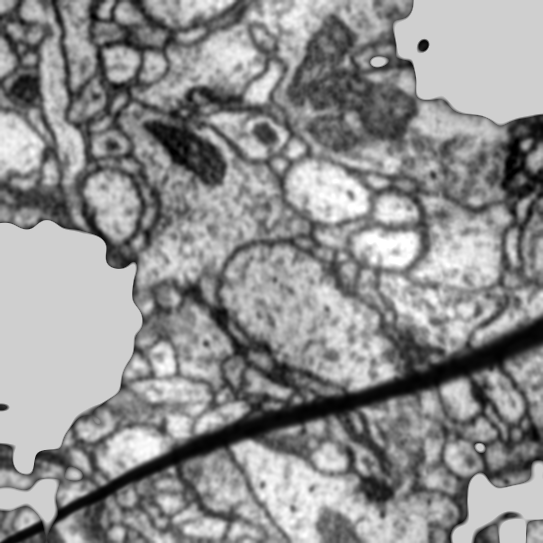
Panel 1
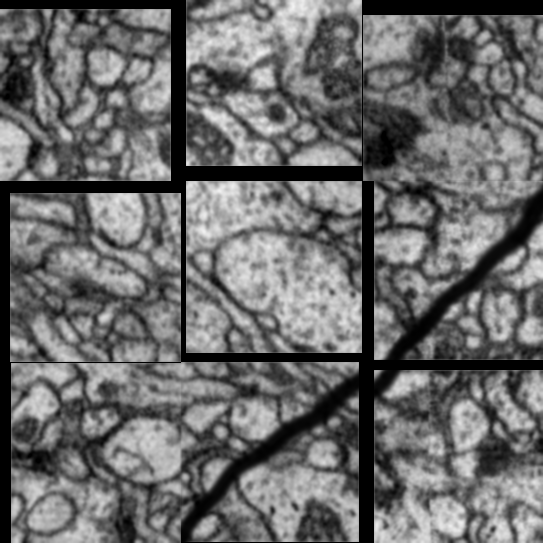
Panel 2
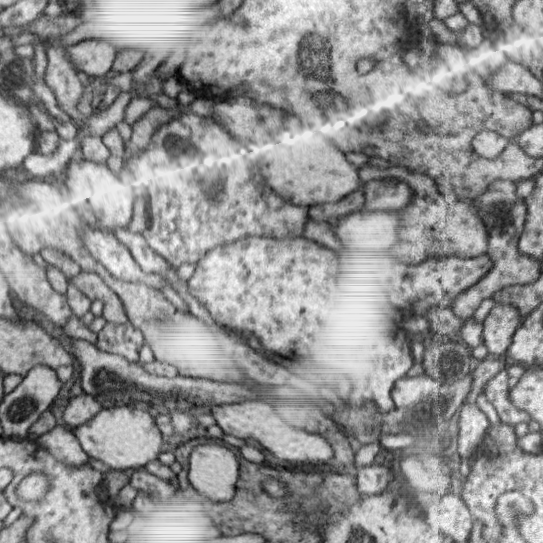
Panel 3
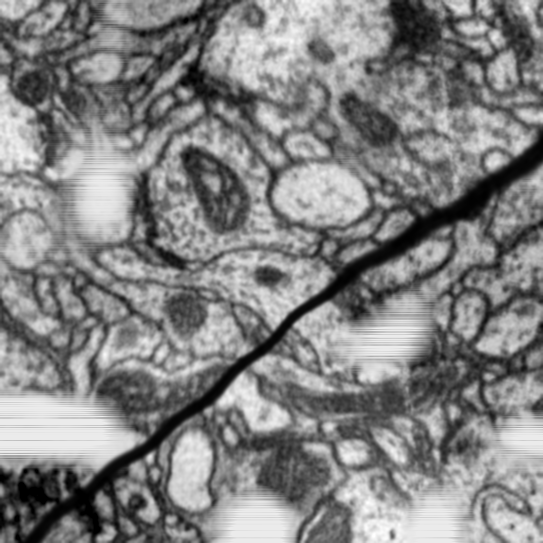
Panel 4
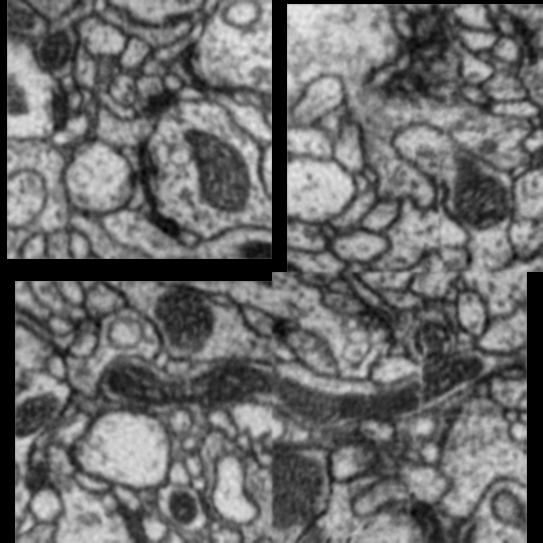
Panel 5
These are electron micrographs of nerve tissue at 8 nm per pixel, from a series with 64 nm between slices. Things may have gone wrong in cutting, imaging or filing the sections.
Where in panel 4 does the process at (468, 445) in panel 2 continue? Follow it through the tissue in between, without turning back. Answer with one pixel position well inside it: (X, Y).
(453, 412)

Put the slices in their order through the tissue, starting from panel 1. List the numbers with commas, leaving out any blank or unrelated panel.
1, 2, 3, 4, 5

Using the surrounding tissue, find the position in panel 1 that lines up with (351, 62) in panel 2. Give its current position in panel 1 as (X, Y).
(339, 76)

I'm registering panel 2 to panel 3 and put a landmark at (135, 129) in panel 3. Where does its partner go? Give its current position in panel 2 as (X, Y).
(137, 142)

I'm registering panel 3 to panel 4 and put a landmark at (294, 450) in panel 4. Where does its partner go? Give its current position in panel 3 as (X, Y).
(326, 476)

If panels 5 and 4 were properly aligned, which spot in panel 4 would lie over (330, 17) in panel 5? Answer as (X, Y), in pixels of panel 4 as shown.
(319, 12)

